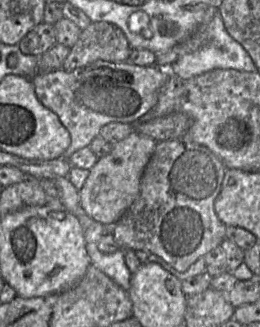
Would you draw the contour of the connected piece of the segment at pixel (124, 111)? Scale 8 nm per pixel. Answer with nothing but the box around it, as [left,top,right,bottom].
[31,60,169,159]

